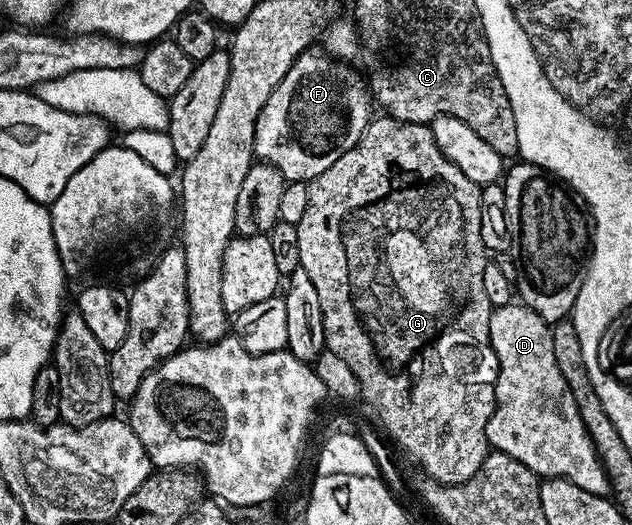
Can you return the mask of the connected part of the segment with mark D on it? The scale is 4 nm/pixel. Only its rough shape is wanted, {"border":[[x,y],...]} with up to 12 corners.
{"border":[[492,309],[488,443],[585,492],[611,482],[548,319]]}

